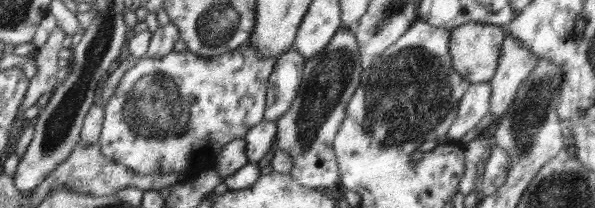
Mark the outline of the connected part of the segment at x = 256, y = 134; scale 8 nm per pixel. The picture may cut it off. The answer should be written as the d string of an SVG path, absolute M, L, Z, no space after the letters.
M262 121L248 129L246 140L247 160L258 163L274 146L276 141L276 121Z

